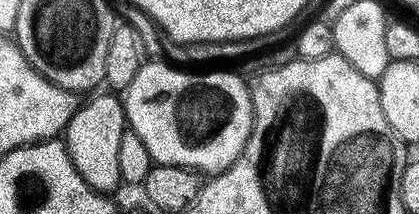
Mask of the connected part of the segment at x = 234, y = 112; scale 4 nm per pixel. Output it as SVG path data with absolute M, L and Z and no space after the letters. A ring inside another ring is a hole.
M145 62L138 74L134 74L134 82L123 89L127 127L146 142L146 150L150 150L155 163L182 166L201 174L226 171L242 154L252 133L249 85L232 72L181 70L171 63L163 63ZM184 100L204 100L204 108L176 108ZM208 100L212 100L212 108L208 108Z

